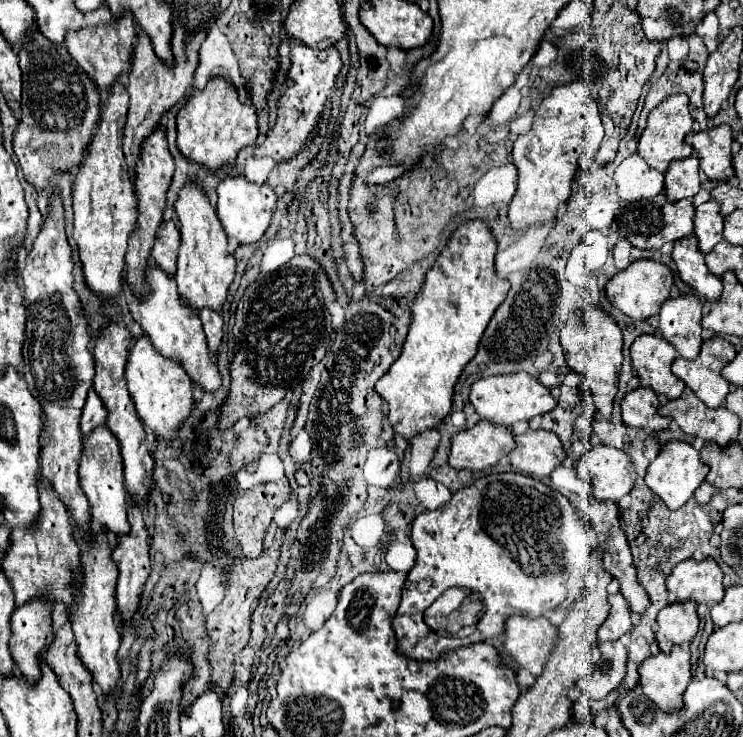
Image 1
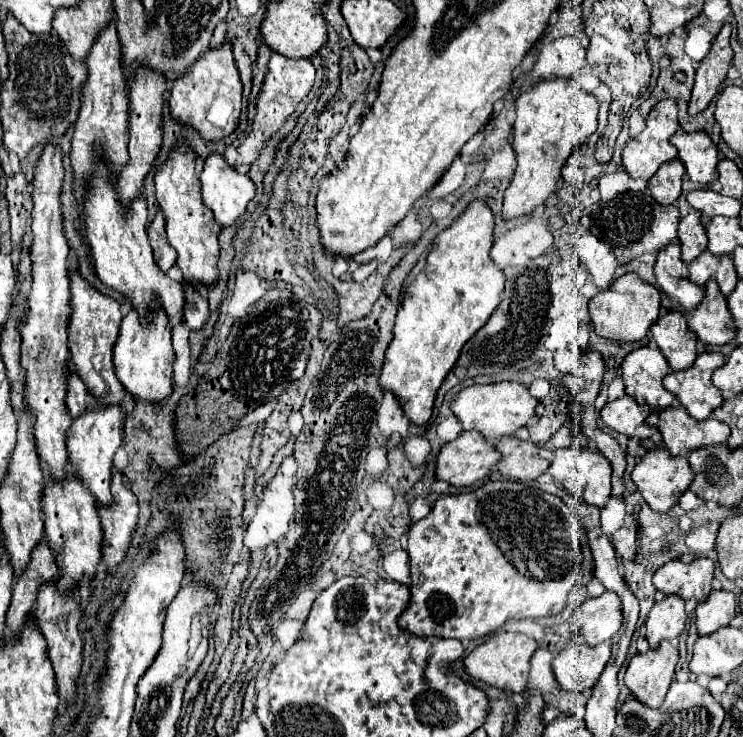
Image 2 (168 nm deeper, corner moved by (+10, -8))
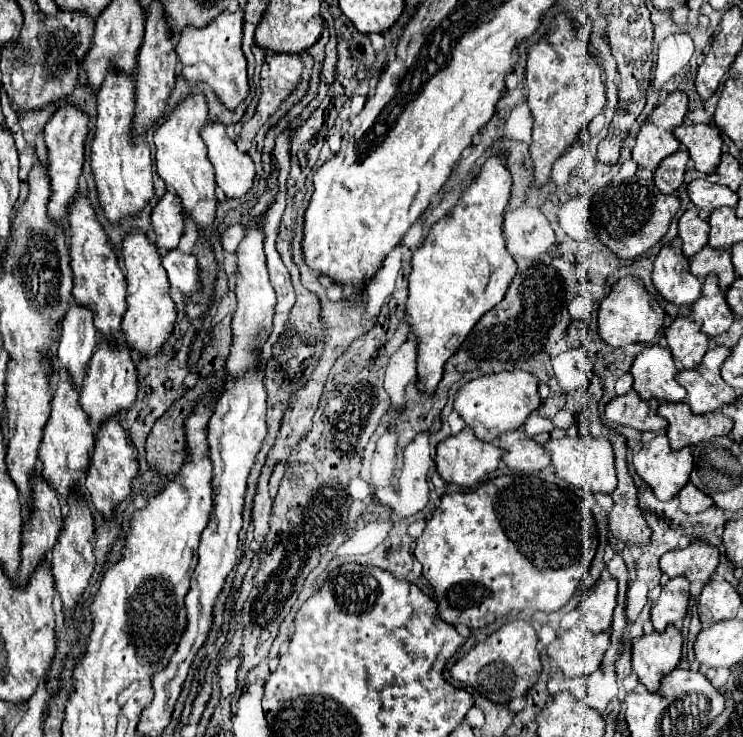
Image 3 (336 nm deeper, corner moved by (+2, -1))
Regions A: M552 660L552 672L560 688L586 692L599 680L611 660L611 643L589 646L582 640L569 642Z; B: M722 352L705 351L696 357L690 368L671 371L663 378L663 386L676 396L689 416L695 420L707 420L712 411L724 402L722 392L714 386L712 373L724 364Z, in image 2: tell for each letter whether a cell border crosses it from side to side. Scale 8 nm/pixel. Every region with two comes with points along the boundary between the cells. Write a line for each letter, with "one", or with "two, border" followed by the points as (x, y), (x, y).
A: one
B: one

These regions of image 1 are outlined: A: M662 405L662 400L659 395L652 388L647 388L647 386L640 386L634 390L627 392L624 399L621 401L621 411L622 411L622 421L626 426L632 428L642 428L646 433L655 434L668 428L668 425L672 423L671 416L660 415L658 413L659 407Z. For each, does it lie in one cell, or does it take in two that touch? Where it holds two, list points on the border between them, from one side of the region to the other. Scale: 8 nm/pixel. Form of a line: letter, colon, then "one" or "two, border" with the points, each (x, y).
A: one

